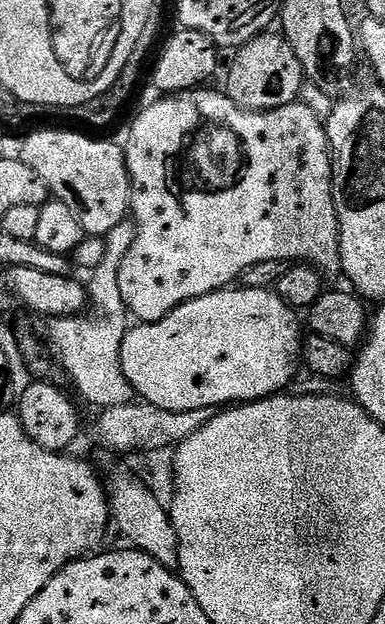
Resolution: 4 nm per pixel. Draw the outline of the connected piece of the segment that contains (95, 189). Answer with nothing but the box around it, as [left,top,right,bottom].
[20,131,130,237]

